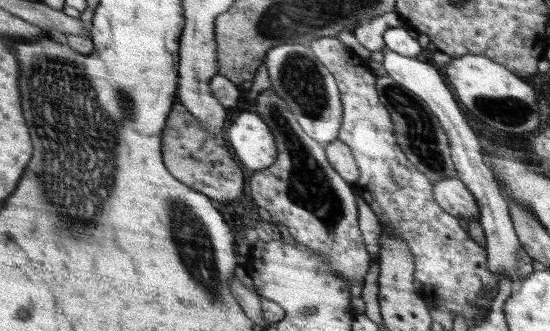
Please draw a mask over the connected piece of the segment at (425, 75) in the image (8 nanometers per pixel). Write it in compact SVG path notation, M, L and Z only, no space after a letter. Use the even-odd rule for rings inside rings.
M384 46L384 49L382 49L381 52L384 55L382 64L385 67L387 75L396 81L396 83L413 91L416 96L420 97L424 103L426 103L426 106L428 106L430 111L432 111L434 116L438 119L442 130L444 130L444 134L446 134L447 139L449 140L449 152L454 169L456 169L460 181L463 181L463 184L466 185L476 197L479 210L481 211L479 222L483 226L487 235L487 244L484 247L487 250L487 268L491 270L492 277L496 279L498 289L500 282L499 275L505 275L509 281L512 281L513 286L516 287L523 278L526 278L534 271L532 268L533 259L526 253L526 250L522 248L519 243L509 212L509 203L501 191L501 186L496 181L494 172L492 172L492 163L490 163L489 157L485 154L482 140L475 131L472 131L470 121L464 119L464 114L462 114L462 111L458 108L458 103L456 102L456 99L454 99L452 91L448 89L448 85L446 85L444 79L442 79L442 75L436 70L436 67L432 66L432 63L428 65L428 63L420 61L417 57L410 57L396 53L395 51L388 49L386 46Z

